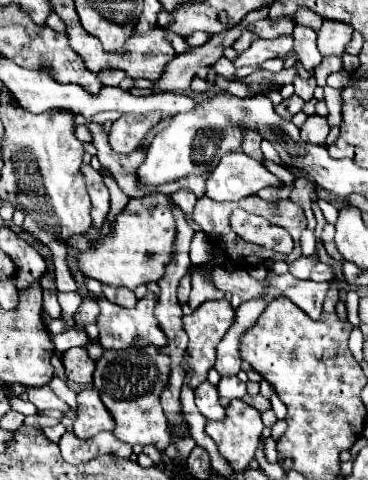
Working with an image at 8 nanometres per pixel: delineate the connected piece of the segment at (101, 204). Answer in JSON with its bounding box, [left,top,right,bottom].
[82,164,110,230]

